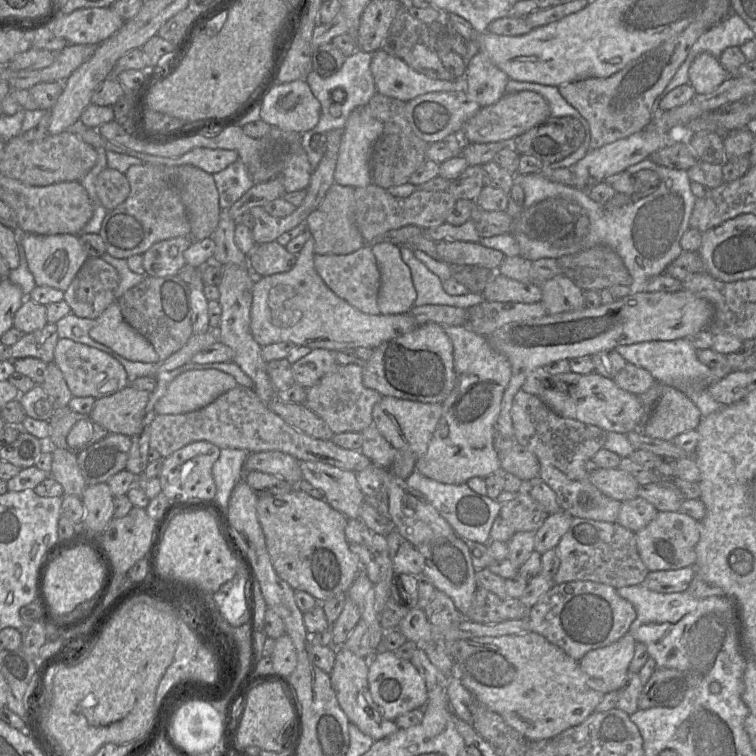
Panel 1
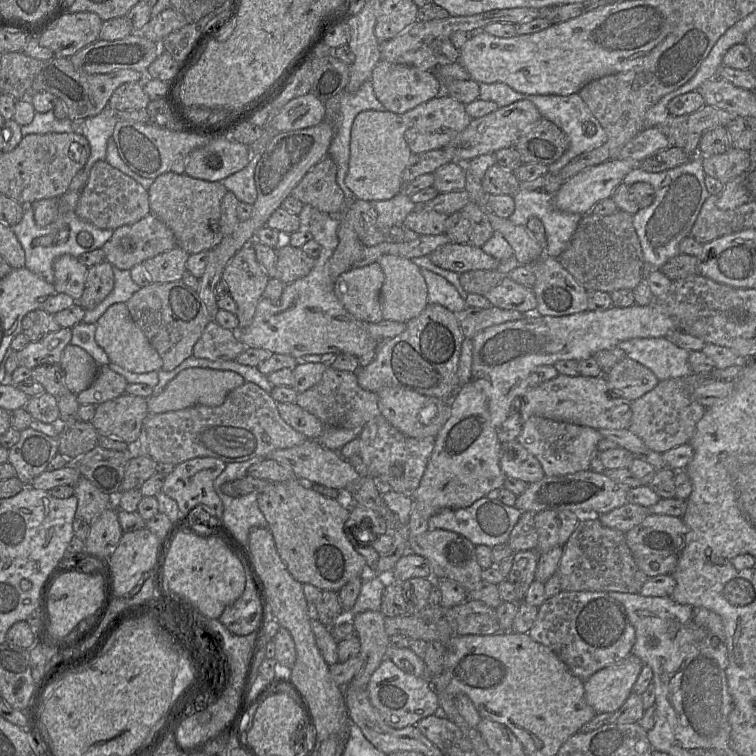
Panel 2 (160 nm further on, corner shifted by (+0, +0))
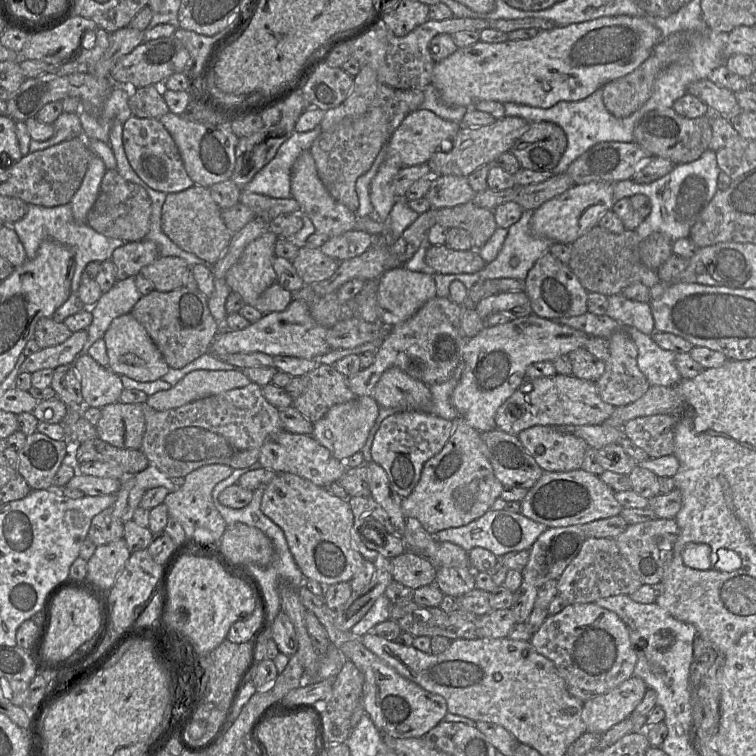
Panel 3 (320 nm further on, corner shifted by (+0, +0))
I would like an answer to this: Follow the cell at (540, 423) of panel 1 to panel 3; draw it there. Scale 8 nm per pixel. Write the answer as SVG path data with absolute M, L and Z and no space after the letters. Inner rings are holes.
M536 425L518 434L518 438L526 451L534 457L537 464L543 471L568 472L582 468L584 455L588 449L588 444L582 438L575 435L558 431L556 427ZM538 446L544 446L545 452L541 455L536 453Z

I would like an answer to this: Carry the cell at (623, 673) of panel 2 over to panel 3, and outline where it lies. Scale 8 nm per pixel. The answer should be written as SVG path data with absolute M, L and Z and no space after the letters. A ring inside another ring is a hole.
M633 675L609 692L584 702L582 720L587 731L603 734L628 718L643 699L646 690L644 681Z

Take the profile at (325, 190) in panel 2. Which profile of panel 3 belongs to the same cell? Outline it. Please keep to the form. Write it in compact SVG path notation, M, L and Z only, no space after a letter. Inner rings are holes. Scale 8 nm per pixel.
M380 84L374 100L363 114L346 117L315 139L311 152L317 173L330 195L351 211L356 211L359 198L355 189L357 179L368 172L392 134L409 114L405 103L396 99L396 89Z

